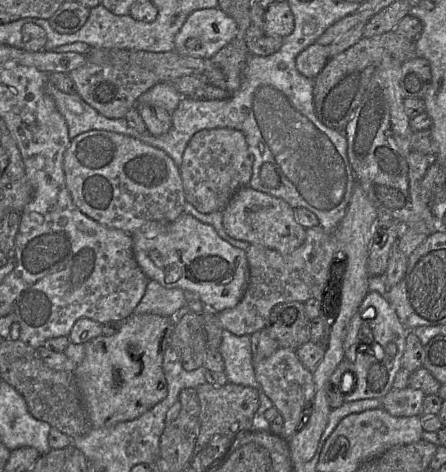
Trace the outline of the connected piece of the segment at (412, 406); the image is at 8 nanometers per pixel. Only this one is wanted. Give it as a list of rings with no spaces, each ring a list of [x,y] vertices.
[[[406,387],[401,390],[393,388],[382,398],[382,409],[395,417],[421,416],[424,393]]]

